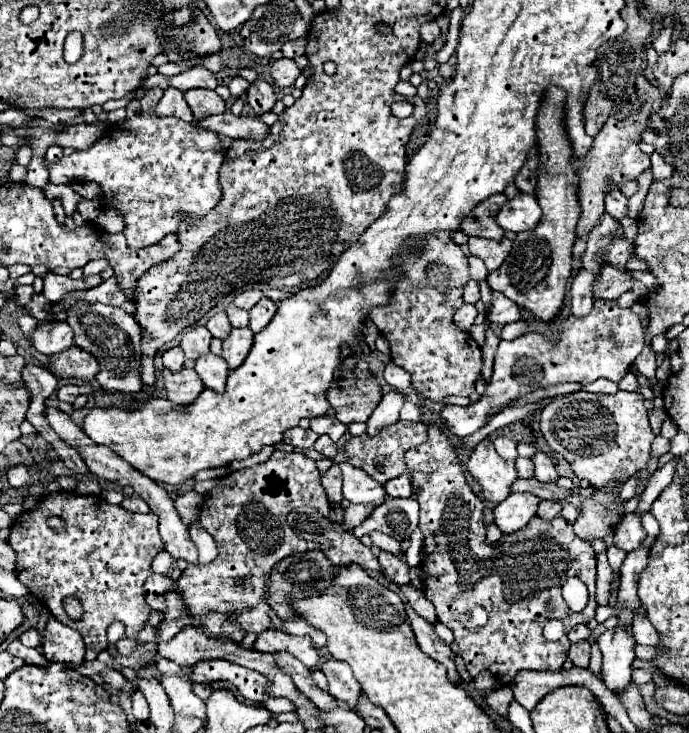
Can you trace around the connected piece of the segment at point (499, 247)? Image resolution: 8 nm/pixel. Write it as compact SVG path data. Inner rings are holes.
M470 238L468 240L470 246L470 254L478 256L484 260L486 268L492 272L496 268L500 268L500 264L504 262L504 258L510 254L512 250L512 242L508 238L502 240L488 240L488 238Z

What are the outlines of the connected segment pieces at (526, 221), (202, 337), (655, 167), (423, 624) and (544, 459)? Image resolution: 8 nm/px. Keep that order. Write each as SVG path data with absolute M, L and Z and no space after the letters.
M518 194L516 198L508 200L498 216L496 222L504 228L504 230L512 230L512 232L526 232L536 228L536 224L542 218L542 210L538 206L538 200L530 194Z
M190 326L182 332L180 348L184 350L186 358L196 360L202 354L210 352L210 338L212 338L212 334L208 332L206 326Z
M658 152L652 154L652 174L654 174L654 180L666 180L672 176L672 166L668 166Z
M406 602L406 614L408 614L408 620L410 620L410 626L416 634L416 642L420 644L420 650L426 652L430 658L438 660L440 664L444 664L448 668L448 676L450 680L454 682L460 682L460 676L456 672L456 666L454 666L454 654L450 650L450 646L442 644L434 632L434 626L430 622L426 622L422 616L416 614L416 610Z
M536 452L534 454L534 458L532 458L532 462L534 462L534 478L538 478L540 482L552 482L552 480L558 480L558 472L556 472L556 466L552 464L552 460L550 460L550 456L546 456L544 452Z

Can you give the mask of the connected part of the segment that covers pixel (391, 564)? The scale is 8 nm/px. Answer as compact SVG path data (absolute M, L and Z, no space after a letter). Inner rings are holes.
M380 550L378 554L380 566L384 570L384 574L394 582L394 584L408 584L410 578L410 566L406 564L406 560L402 556L392 556L392 552L384 552Z

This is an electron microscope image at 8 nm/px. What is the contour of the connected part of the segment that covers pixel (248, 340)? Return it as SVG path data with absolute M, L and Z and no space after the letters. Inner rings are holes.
M232 328L228 340L222 344L222 358L228 362L228 370L238 368L250 352L254 332L250 328Z

